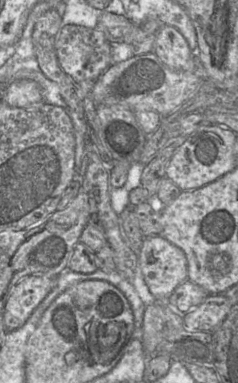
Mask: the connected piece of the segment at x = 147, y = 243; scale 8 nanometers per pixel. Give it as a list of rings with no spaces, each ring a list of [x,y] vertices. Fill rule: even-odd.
[[[162,236],[145,237],[137,257],[144,281],[159,302],[166,302],[176,287],[188,279],[184,251]]]

